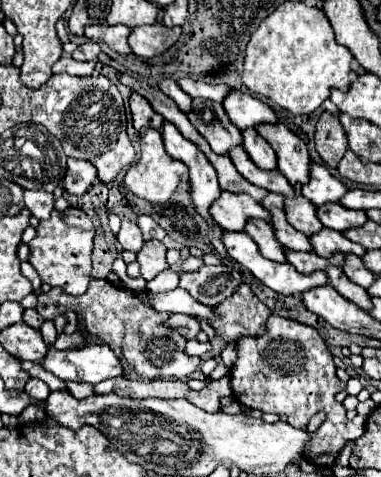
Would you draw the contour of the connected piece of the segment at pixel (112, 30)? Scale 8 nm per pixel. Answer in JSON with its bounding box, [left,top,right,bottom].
[84,25,130,53]

